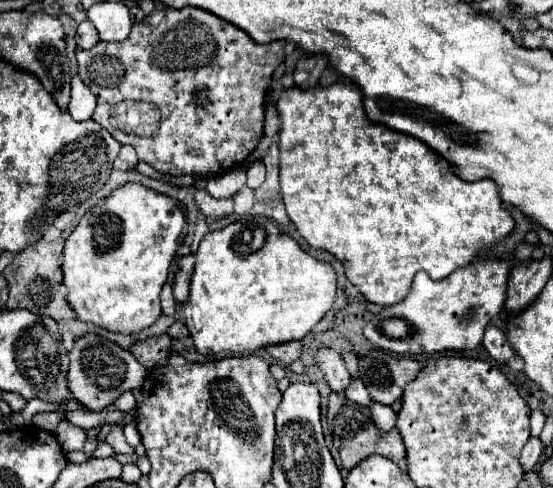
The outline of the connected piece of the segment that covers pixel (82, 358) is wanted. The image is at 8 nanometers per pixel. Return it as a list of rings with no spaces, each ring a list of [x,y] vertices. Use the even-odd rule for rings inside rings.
[[[86,333],[74,341],[74,347],[68,351],[70,367],[68,367],[68,389],[72,397],[92,411],[106,409],[114,399],[118,399],[124,391],[140,389],[146,379],[148,369],[140,365],[130,351],[120,345],[96,335]]]

